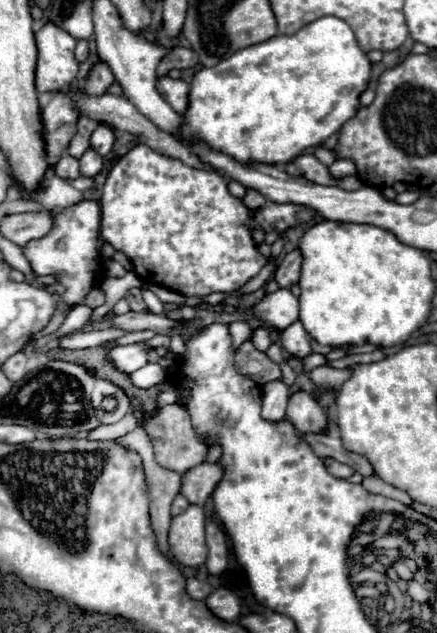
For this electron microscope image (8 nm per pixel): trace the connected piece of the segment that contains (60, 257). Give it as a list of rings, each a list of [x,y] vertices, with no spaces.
[[[82,200],[80,204],[60,210],[56,214],[52,230],[44,238],[30,240],[30,244],[26,244],[22,250],[34,274],[56,276],[60,284],[66,286],[66,292],[64,292],[66,304],[76,306],[76,304],[82,304],[84,296],[88,294],[96,278],[102,274],[98,236],[100,236],[100,206],[92,200]]]

